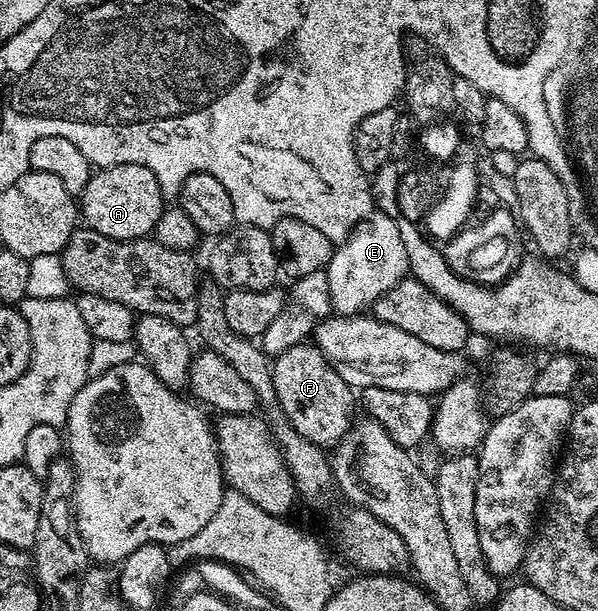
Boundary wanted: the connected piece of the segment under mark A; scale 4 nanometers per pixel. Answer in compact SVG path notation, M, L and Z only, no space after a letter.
M111 165L94 170L79 196L79 215L84 226L90 227L92 231L103 233L103 237L112 239L144 239L152 236L155 225L166 206L167 200L161 194L161 186L155 173L151 173L151 169L143 165Z

